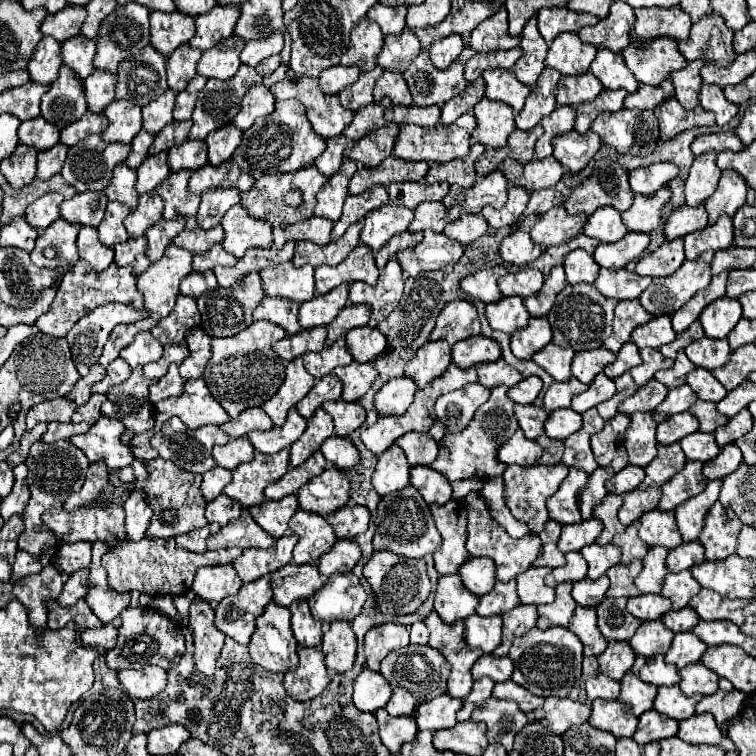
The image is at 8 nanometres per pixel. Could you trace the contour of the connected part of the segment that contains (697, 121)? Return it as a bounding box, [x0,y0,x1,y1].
[655,98,715,140]

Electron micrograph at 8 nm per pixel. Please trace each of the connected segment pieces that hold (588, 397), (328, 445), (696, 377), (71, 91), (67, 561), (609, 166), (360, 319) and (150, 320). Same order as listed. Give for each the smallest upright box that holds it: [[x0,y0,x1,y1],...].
[[571,372,615,414],[321,436,359,472],[687,368,727,402],[41,66,87,130],[57,542,91,576],[563,154,635,214],[325,304,371,346],[99,316,157,368]]

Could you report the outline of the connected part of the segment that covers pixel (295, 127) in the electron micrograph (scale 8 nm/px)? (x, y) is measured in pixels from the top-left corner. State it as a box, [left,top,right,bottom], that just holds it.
[233,100,325,178]

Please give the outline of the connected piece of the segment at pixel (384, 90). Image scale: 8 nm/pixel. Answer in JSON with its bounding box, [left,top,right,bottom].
[375,70,413,106]

